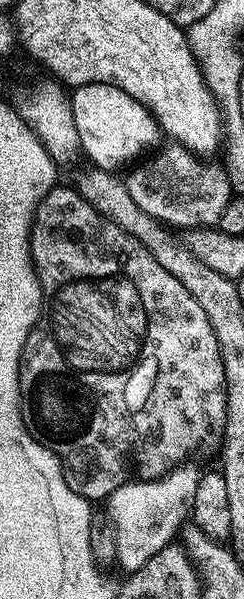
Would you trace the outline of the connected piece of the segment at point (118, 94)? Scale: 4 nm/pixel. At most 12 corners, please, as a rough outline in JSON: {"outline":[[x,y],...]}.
{"outline":[[120,86],[70,91],[73,124],[101,170],[146,155],[155,114]]}

